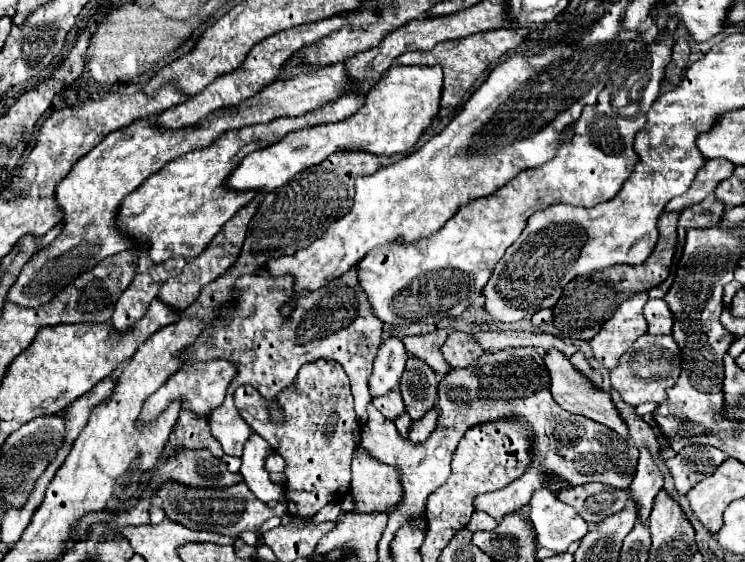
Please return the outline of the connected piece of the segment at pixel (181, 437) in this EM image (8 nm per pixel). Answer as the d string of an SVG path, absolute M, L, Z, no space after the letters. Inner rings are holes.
M187 408L179 414L175 428L175 448L209 448L217 458L223 456L221 444L211 436L209 420L195 420Z

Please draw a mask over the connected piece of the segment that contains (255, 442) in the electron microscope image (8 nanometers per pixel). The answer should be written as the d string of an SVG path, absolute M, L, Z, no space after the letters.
M259 434L249 436L241 456L243 464L239 470L249 490L255 492L255 496L261 498L265 504L271 500L285 500L285 488L273 484L265 470L265 458L271 452L271 447Z

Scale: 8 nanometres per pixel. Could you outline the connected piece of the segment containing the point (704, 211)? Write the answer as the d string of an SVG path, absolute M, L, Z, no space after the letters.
M713 194L707 196L701 204L695 204L681 212L679 226L683 228L715 228L719 226L719 220L723 218L725 204L717 200Z

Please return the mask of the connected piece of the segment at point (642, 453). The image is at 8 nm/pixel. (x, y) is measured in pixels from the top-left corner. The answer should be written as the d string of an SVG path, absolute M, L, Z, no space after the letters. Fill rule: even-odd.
M643 446L643 448L639 448L639 466L637 466L635 478L629 488L637 506L639 506L641 522L645 522L645 518L649 518L653 500L661 488L663 488L663 472L653 462L649 448Z

